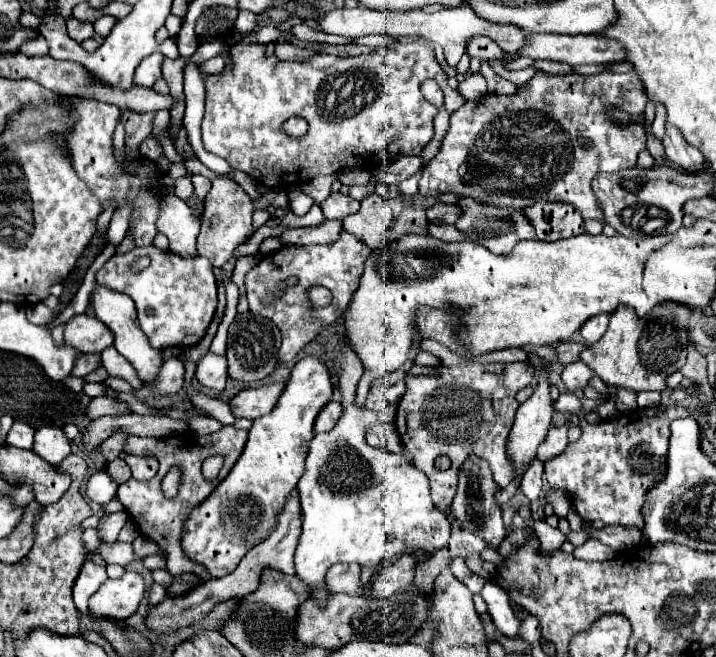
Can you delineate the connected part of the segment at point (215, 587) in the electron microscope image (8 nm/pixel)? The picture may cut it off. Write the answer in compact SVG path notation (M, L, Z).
M292 491L284 511L278 517L276 529L270 533L270 537L266 541L262 541L260 545L256 545L252 551L246 553L246 557L242 559L242 563L236 567L234 573L230 573L230 575L226 575L222 579L208 581L208 583L196 587L194 591L186 593L184 597L166 597L160 605L150 609L148 617L146 617L146 627L150 631L154 631L156 635L176 633L176 631L180 631L184 627L190 627L190 625L198 623L204 615L208 615L218 603L234 599L234 597L242 597L246 593L254 593L254 589L258 589L258 581L262 579L262 569L278 569L278 571L282 571L286 575L296 575L292 559L294 559L296 543L298 543L298 537L300 537L300 529L302 529L302 521L300 521L298 491Z

